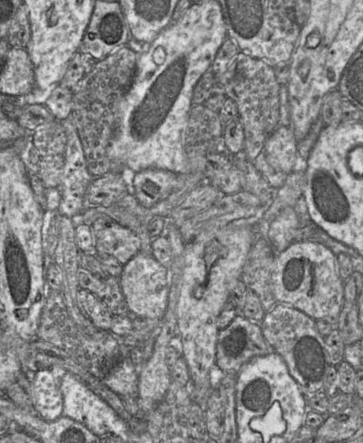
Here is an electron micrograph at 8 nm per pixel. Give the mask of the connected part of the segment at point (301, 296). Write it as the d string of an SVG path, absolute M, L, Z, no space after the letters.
M294 241L276 259L272 272L272 292L279 303L296 308L315 320L338 319L345 296L336 254L317 242Z

